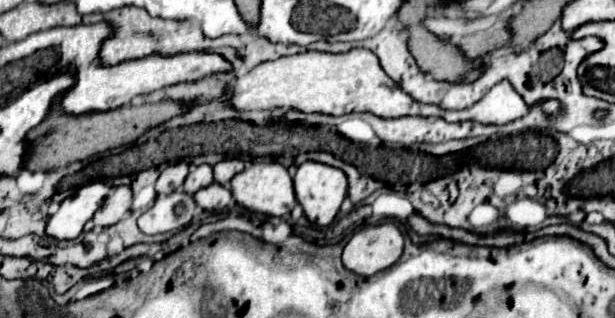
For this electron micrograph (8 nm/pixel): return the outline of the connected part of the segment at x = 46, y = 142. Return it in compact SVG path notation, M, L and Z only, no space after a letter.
M162 100L162 102L144 102L140 106L122 106L116 110L106 110L104 114L80 114L80 118L72 118L72 114L64 114L60 106L54 104L50 116L32 132L28 132L28 140L32 142L32 156L26 162L28 170L52 170L68 166L76 160L86 160L90 156L98 156L106 150L128 146L136 142L144 132L168 122L170 118L184 114L190 110L190 102Z

